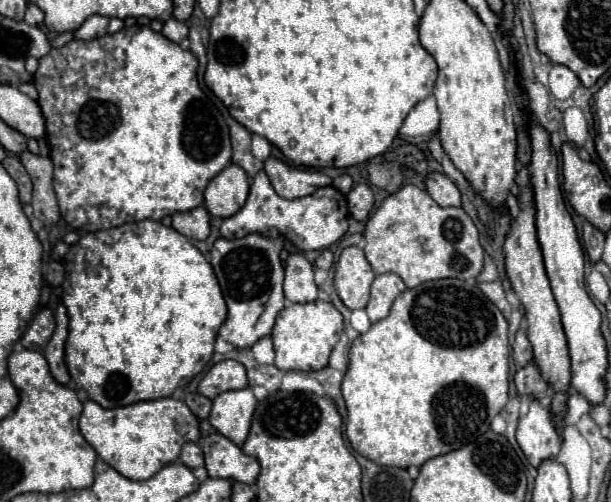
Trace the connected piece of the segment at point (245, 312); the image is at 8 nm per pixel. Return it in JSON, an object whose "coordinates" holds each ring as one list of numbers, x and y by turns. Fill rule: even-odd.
{"coordinates":[[251,233,241,239,217,239,211,247,211,265,219,279,223,297,227,301,227,321,221,325,219,335,231,343,235,349,247,349,257,343,255,337,255,321,265,309,269,295,275,285,283,283,283,265,279,253,285,245,285,237,279,235,275,239]]}

